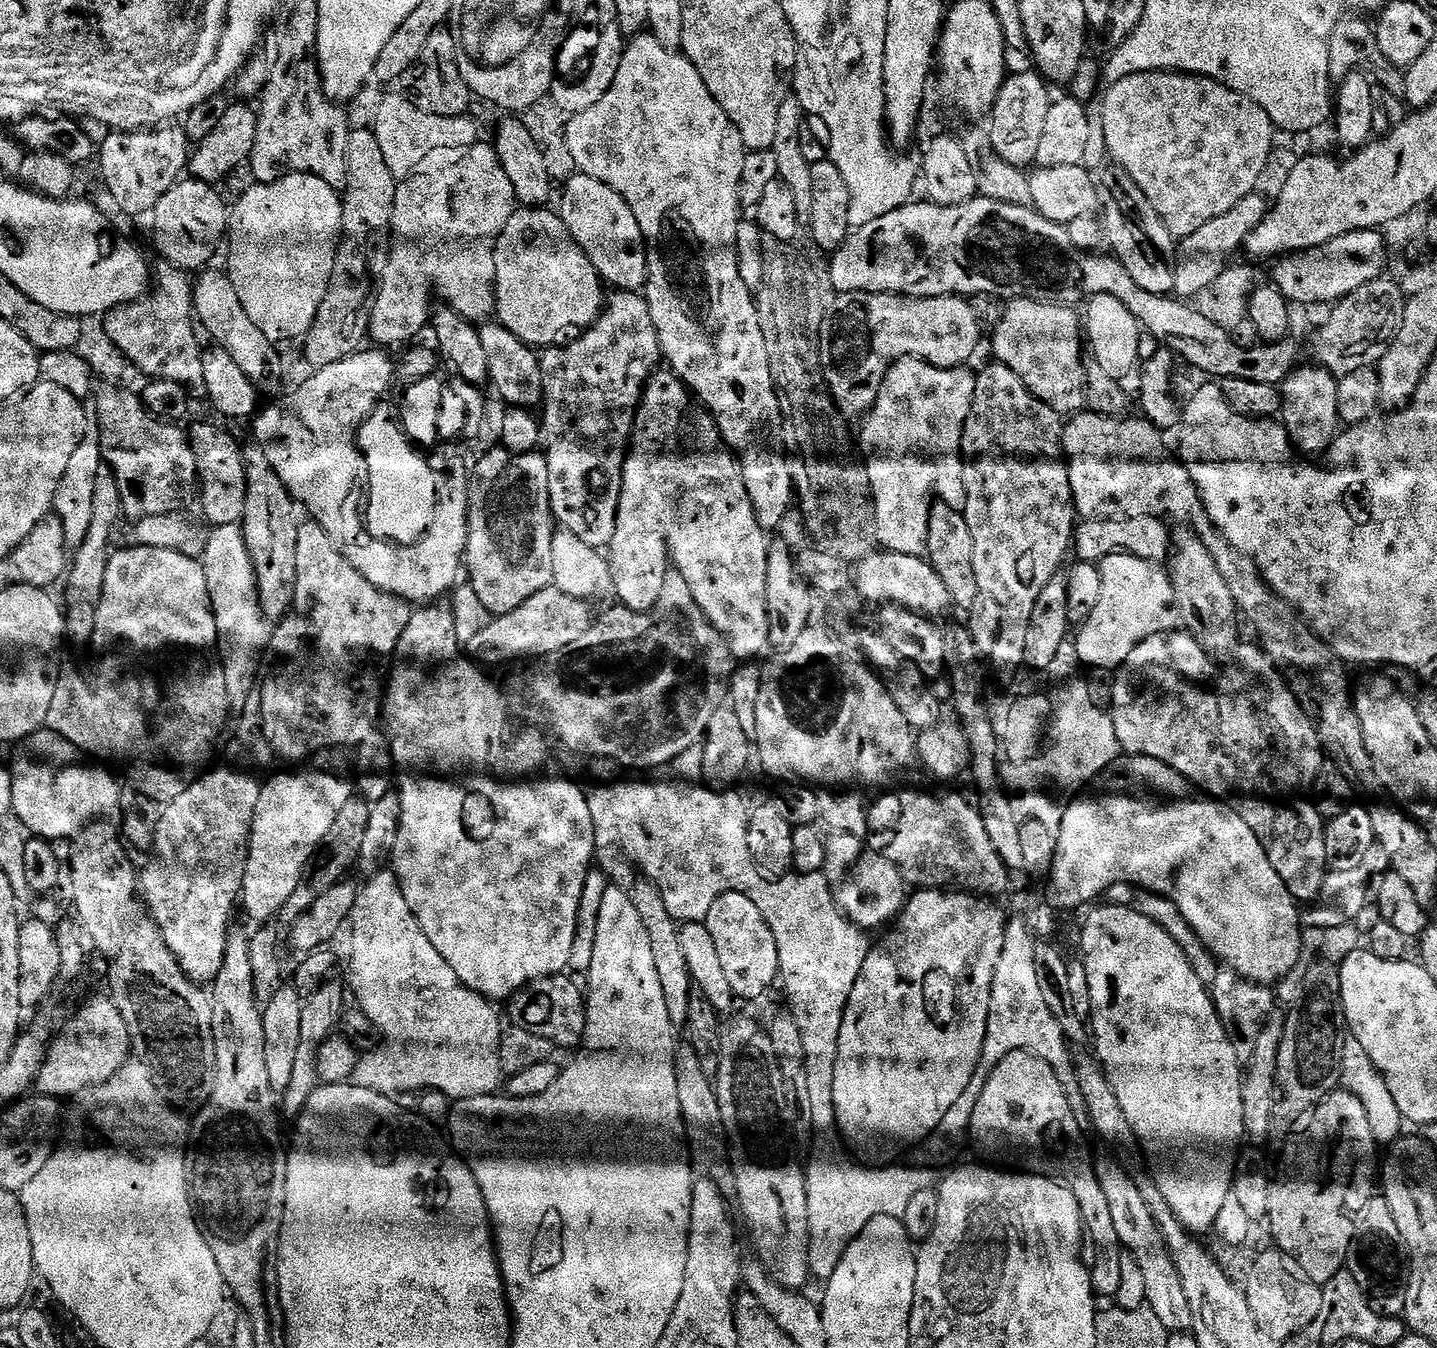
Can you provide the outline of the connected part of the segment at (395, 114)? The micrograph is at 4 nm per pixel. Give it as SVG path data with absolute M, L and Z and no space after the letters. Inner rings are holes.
M403 94L386 97L376 112L374 131L390 174L397 178L411 176L425 163L423 160L427 156L432 156L435 152L455 153L477 143L476 124L470 117L468 114L463 116L426 114L418 110L418 106Z

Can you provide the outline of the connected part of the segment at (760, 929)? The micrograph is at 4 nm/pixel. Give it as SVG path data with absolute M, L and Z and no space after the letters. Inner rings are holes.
M727 892L718 897L714 906L710 906L706 925L736 998L756 1000L772 983L777 983L780 975L778 942L774 942L774 934L770 934L766 918L762 918L758 906L754 906L746 894Z

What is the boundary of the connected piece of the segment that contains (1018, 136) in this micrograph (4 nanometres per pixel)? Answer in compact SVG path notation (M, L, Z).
M1031 71L1020 72L1017 76L1009 75L1005 79L990 113L992 125L987 125L986 128L998 158L1008 162L1010 166L1022 169L1027 169L1028 164L1030 166L1036 164L1046 114L1054 102L1053 97L1048 97L1049 85L1044 77L1040 75L1039 71Z

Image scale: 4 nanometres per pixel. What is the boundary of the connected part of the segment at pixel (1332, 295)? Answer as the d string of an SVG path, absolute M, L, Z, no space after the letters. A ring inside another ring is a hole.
M1379 231L1351 232L1334 238L1317 248L1285 255L1272 272L1271 283L1280 289L1289 305L1325 304L1331 306L1344 296L1354 294L1358 286L1374 282L1385 275L1384 260L1389 259L1384 237Z

